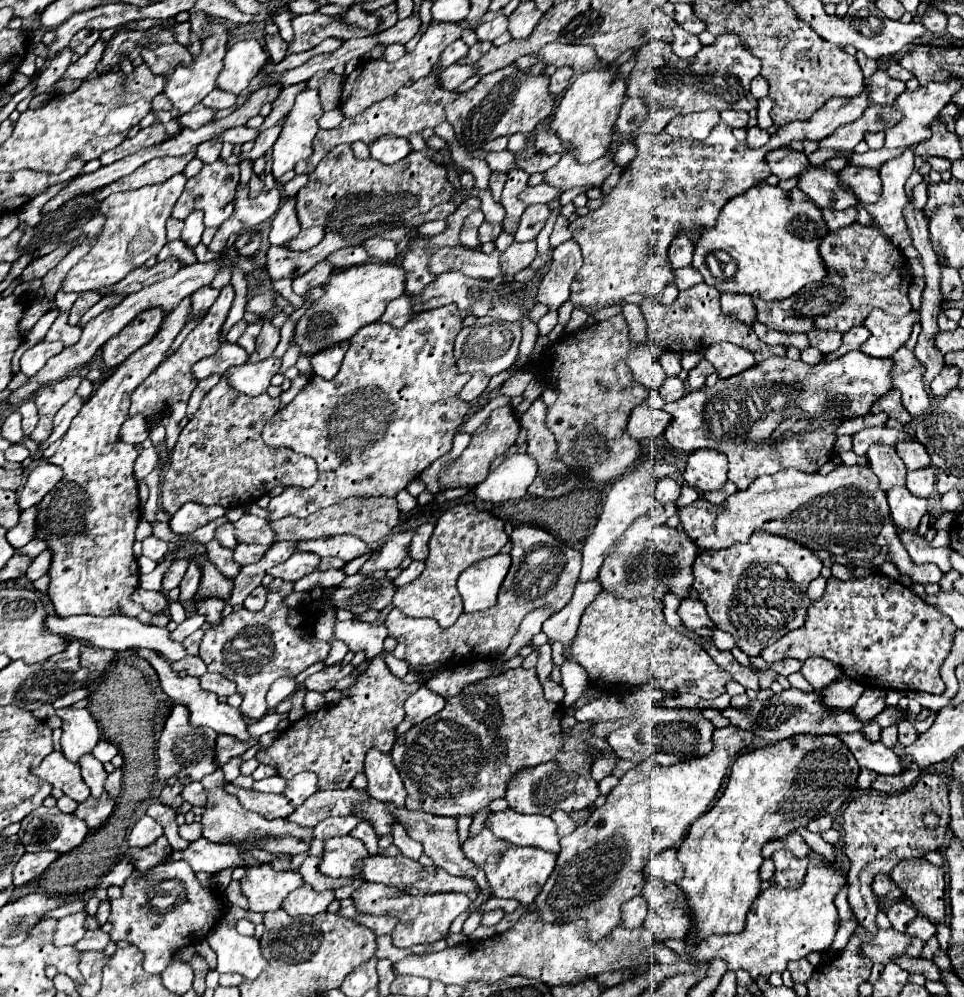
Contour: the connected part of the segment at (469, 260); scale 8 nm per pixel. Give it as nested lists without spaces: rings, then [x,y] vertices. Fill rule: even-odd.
[[[444,247],[436,251],[436,255],[430,257],[430,271],[440,275],[450,271],[462,271],[468,277],[474,279],[494,279],[500,271],[500,251],[482,253],[480,249],[468,249],[468,247]]]

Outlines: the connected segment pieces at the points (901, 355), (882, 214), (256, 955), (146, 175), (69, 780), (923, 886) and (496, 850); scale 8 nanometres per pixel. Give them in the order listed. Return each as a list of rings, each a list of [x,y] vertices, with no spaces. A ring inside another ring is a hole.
[[[900,347],[900,351],[896,351],[892,359],[896,361],[896,367],[892,371],[892,383],[896,389],[902,391],[902,405],[912,417],[924,415],[930,407],[930,397],[922,385],[924,365],[906,347]]]
[[[912,147],[904,149],[904,153],[896,159],[886,161],[880,167],[882,177],[882,195],[876,203],[868,205],[866,209],[874,215],[874,221],[882,229],[886,237],[892,237],[900,231],[906,231],[906,219],[904,219],[904,207],[910,203],[904,183],[914,171],[914,151]]]
[[[218,923],[218,927],[208,935],[210,947],[218,955],[218,971],[242,973],[246,979],[256,979],[268,961],[260,953],[260,943],[254,937],[240,935],[234,927],[226,927],[226,923]]]
[[[196,147],[190,153],[182,155],[182,157],[158,157],[158,159],[152,159],[152,161],[144,163],[142,167],[138,167],[134,173],[130,173],[126,177],[120,177],[118,181],[98,189],[96,199],[104,201],[108,195],[118,193],[118,191],[132,191],[132,189],[140,189],[144,185],[160,185],[160,183],[168,181],[172,175],[182,173],[184,167],[188,165],[188,161],[194,159],[194,157],[196,157]]]
[[[52,751],[50,755],[46,755],[44,761],[34,767],[32,775],[48,781],[56,789],[62,789],[64,795],[72,797],[76,803],[82,803],[90,795],[88,785],[82,781],[80,767],[70,763],[62,755],[62,751]]]
[[[906,859],[894,867],[890,877],[926,919],[934,925],[944,923],[946,903],[942,867],[936,867],[926,859]]]
[[[488,827],[482,829],[480,835],[466,841],[462,845],[462,851],[468,859],[472,859],[478,867],[486,871],[486,877],[496,897],[518,899],[522,905],[530,905],[534,901],[534,897],[542,891],[556,863],[556,855],[540,851],[538,847],[516,847],[512,843],[504,843],[504,839],[496,839],[496,835],[492,835]]]

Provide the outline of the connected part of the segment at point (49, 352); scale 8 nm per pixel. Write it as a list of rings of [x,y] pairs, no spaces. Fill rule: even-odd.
[[[42,341],[42,343],[34,345],[32,349],[28,349],[28,351],[20,357],[20,371],[22,371],[24,375],[28,375],[28,377],[34,377],[34,375],[44,367],[44,363],[46,363],[52,355],[60,353],[62,349],[64,349],[64,343],[62,343],[62,341],[54,341],[54,343]]]

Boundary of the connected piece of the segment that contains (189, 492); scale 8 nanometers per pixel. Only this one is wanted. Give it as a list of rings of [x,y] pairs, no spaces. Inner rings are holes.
[[[222,377],[218,385],[210,389],[210,393],[202,399],[200,409],[192,415],[188,425],[182,429],[176,447],[170,455],[164,479],[162,479],[162,509],[168,515],[174,515],[184,503],[194,501],[200,505],[222,505],[226,509],[230,507],[246,507],[252,503],[252,499],[260,499],[276,485],[298,485],[298,487],[310,487],[316,483],[318,471],[316,463],[310,457],[298,455],[294,451],[288,451],[286,447],[268,447],[262,441],[262,427],[268,419],[280,409],[280,399],[270,397],[268,393],[262,393],[258,397],[240,395],[232,387],[228,387],[228,381]]]

